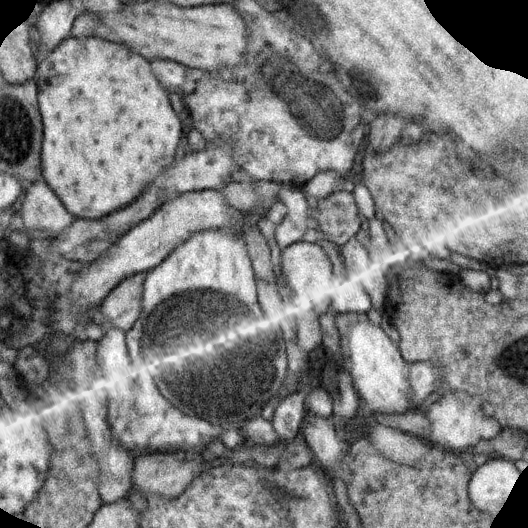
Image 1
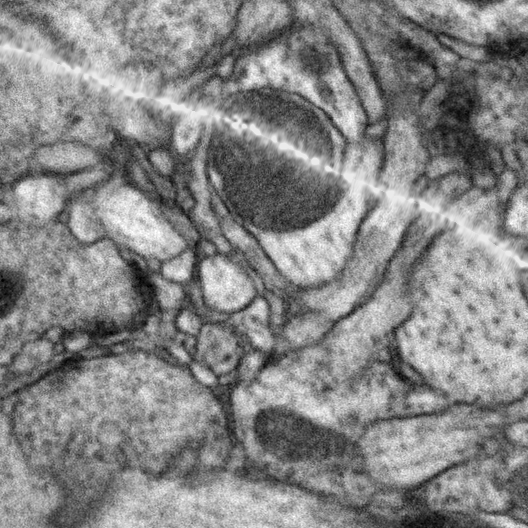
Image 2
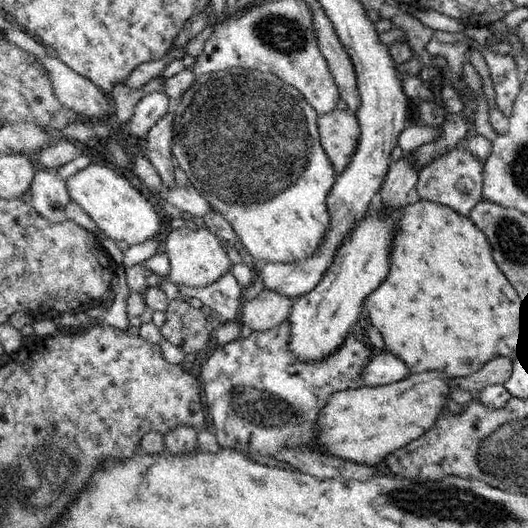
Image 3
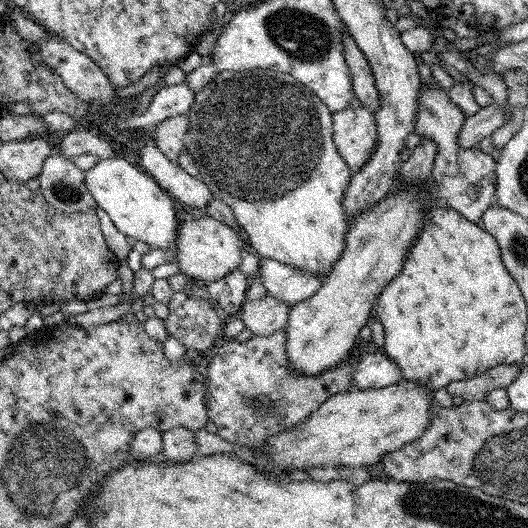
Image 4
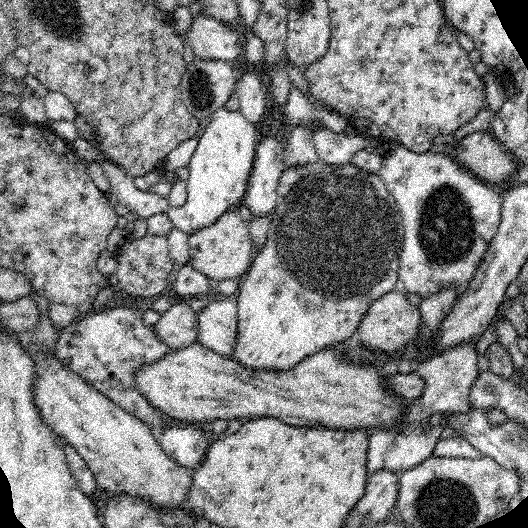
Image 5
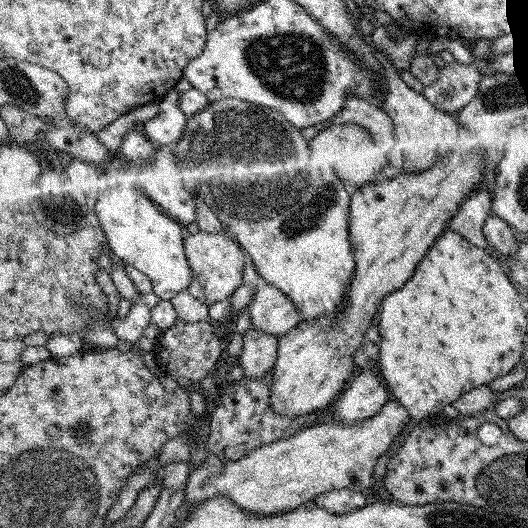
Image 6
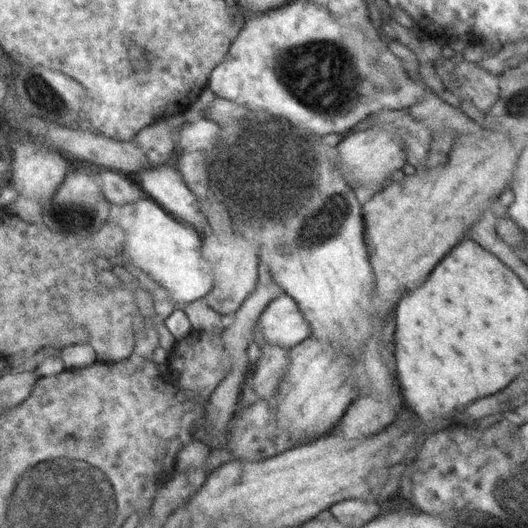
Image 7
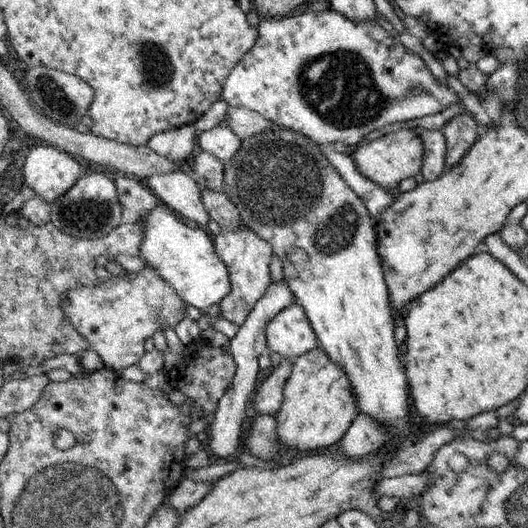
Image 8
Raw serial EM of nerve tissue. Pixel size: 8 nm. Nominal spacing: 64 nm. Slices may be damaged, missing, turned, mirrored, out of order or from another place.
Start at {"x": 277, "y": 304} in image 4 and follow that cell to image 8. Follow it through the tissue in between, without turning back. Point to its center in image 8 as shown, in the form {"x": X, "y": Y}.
{"x": 268, "y": 400}

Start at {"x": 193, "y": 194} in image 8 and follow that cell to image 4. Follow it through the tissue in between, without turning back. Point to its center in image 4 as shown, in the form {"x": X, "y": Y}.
{"x": 191, "y": 191}

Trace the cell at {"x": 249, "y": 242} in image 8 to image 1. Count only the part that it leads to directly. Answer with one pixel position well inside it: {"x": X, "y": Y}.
{"x": 308, "y": 269}

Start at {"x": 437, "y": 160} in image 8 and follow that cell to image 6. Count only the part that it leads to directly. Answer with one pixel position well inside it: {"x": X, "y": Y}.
{"x": 359, "y": 111}

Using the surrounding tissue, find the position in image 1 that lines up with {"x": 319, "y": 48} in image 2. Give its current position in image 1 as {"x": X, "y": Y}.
{"x": 121, "y": 425}

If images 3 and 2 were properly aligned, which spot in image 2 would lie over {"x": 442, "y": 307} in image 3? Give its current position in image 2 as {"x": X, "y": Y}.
{"x": 474, "y": 340}

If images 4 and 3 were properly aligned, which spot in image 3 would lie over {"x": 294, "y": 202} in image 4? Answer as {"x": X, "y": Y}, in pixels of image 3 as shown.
{"x": 284, "y": 204}

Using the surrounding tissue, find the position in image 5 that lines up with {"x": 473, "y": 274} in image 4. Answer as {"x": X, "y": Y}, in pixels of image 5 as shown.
{"x": 321, "y": 489}

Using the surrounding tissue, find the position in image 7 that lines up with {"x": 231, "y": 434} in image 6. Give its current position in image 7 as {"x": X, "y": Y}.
{"x": 246, "y": 443}

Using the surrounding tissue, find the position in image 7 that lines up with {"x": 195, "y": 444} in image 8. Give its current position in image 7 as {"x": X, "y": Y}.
{"x": 187, "y": 436}

